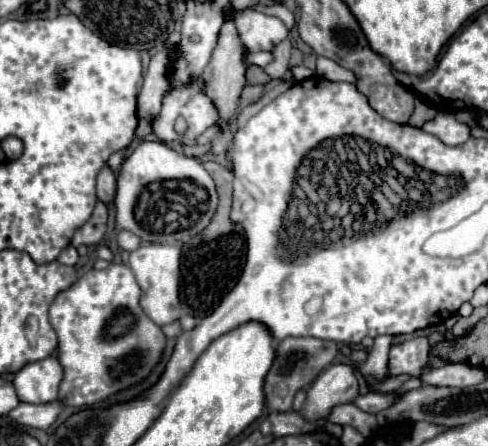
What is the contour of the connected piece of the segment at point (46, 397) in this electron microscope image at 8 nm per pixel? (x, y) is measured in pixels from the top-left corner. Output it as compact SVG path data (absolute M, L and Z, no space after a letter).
M48 356L38 362L26 364L16 376L14 376L14 388L18 390L20 402L30 402L30 404L40 404L40 402L52 402L58 398L58 386L62 382L62 364L58 362L56 356Z

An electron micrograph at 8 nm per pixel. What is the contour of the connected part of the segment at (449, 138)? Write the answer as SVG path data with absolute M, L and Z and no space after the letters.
M438 112L434 120L422 126L422 130L434 134L448 146L458 146L470 138L470 126L456 120L452 112Z

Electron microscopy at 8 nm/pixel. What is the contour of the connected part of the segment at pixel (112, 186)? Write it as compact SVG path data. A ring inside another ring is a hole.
M104 168L98 176L98 200L110 206L116 192L116 176L110 172L110 168Z

